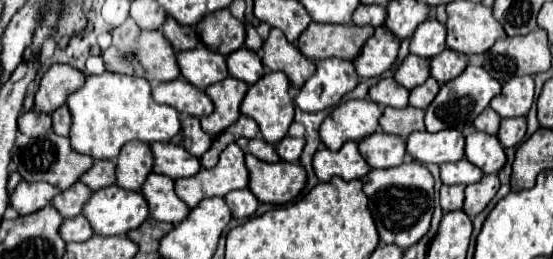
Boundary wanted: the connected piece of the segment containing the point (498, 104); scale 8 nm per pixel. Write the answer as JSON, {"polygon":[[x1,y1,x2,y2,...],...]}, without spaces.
{"polygon":[[517,76,505,82,501,94,495,96,489,106,501,118,515,118,515,116,527,116,531,104,533,104,533,78]]}

